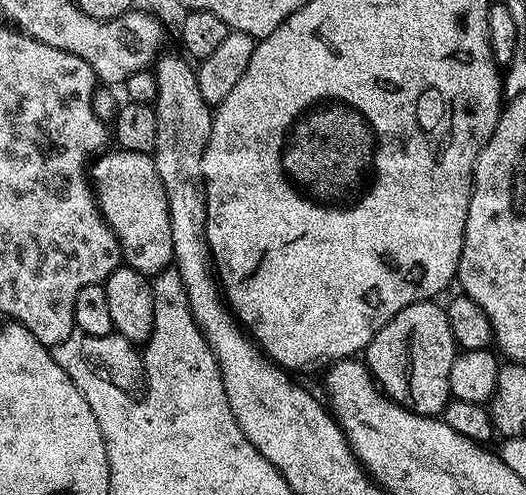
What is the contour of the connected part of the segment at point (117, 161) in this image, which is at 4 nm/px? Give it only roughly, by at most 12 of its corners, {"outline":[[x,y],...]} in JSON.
{"outline":[[119,148],[90,168],[121,259],[145,276],[172,262],[155,159]]}

